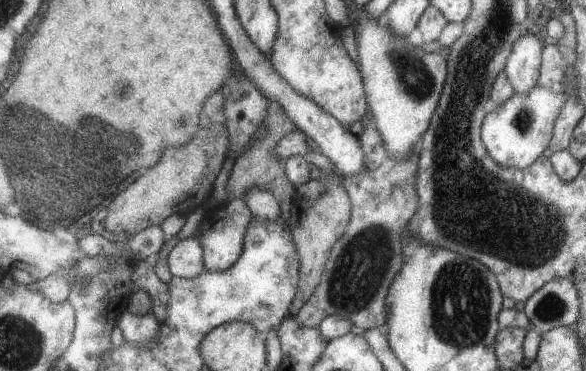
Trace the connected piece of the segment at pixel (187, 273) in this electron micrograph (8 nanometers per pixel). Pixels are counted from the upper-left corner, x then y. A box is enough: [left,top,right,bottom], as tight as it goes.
[168,234,207,279]

